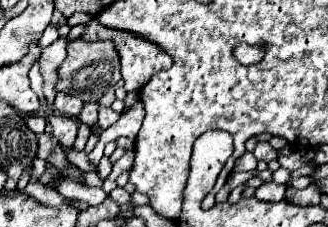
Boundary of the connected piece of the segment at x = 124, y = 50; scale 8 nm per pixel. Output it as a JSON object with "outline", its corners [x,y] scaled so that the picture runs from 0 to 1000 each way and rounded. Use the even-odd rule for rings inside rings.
{"outline":[[[280,84],[262,110],[250,172],[348,189],[348,216],[366,242],[372,348],[384,366],[378,374],[384,401],[427,401],[427,383],[439,383],[470,322],[524,295],[518,242],[506,242],[488,207],[470,207],[470,189],[421,172],[421,154],[323,128],[293,84]]]}

